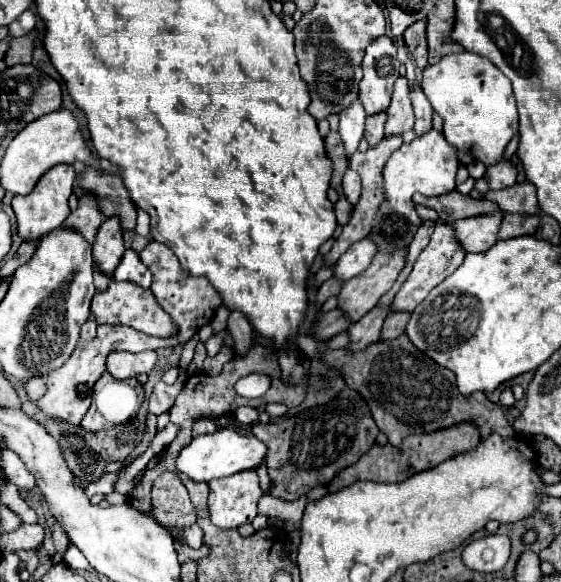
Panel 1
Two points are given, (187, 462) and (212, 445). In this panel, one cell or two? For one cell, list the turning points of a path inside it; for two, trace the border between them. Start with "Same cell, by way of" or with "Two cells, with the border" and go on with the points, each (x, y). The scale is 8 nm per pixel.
Same cell, by way of (199, 451)

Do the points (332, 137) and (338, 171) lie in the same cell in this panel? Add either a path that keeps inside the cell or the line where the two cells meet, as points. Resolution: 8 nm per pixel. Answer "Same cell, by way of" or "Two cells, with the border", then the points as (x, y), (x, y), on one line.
Same cell, by way of (332, 151)

